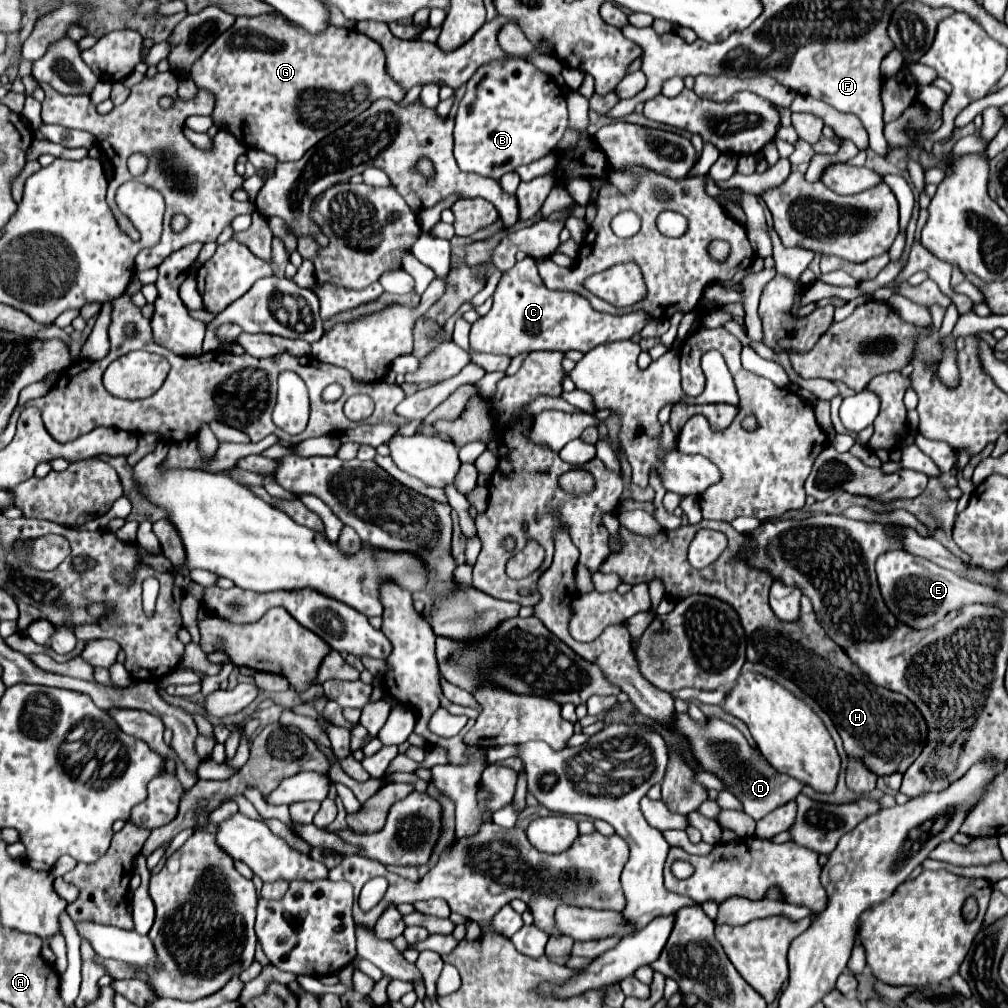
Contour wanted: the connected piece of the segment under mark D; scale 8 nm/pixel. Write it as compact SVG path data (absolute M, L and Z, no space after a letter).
M681 714L675 718L675 730L681 736L689 738L691 750L695 760L709 772L717 774L727 786L729 792L735 794L745 812L753 818L753 820L761 820L763 816L767 816L769 812L773 812L779 806L785 806L789 800L795 800L797 794L801 792L803 784L787 774L777 772L761 754L759 750L751 748L745 740L745 736L731 724L711 718L707 720L703 726L695 724L687 714Z

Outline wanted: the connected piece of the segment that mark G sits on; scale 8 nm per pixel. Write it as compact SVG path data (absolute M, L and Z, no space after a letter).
M281 14L239 16L237 22L225 30L193 64L195 84L215 94L217 106L213 112L215 126L231 132L245 146L273 154L279 162L299 160L321 138L359 116L375 98L403 100L405 90L389 78L385 70L385 52L369 36L347 30L327 28L321 34L309 34L295 26Z

